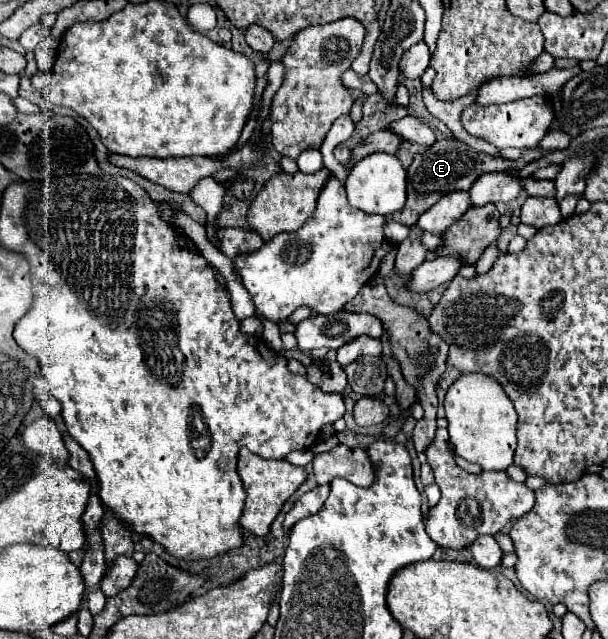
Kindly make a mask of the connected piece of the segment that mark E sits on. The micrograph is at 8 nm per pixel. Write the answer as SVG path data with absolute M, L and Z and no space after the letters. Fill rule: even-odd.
M456 138L438 140L430 148L426 148L422 154L414 156L412 166L408 168L408 200L406 200L402 210L392 214L392 220L400 222L400 224L406 224L406 226L414 226L416 220L420 218L420 214L424 214L430 206L434 206L444 194L454 192L454 190L468 190L468 186L472 186L472 182L480 174L490 172L490 170L492 172L504 172L510 166L524 168L528 162L538 160L542 156L546 156L546 154L540 152L538 148L532 148L532 150L524 150L522 158L518 162L514 162L514 160L504 160L504 158L494 158L494 156L488 156L488 154L480 154L480 152L472 150L470 146L458 142Z

